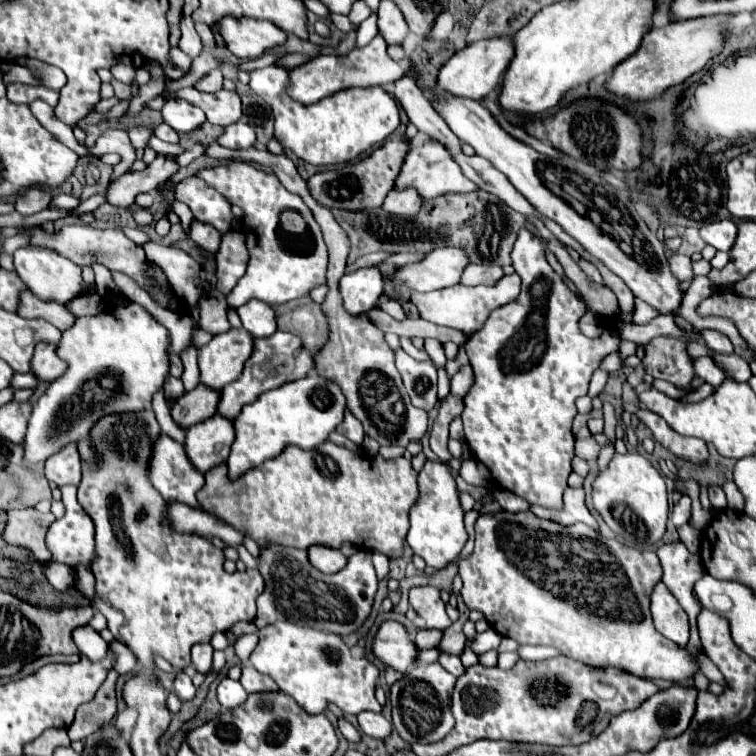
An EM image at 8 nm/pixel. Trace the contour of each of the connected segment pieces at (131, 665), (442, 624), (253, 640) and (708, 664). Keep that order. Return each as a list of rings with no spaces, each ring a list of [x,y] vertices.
[[[111,643],[111,651],[113,651],[113,657],[115,657],[115,665],[113,669],[119,673],[119,675],[125,675],[125,673],[131,673],[137,669],[137,663],[133,659],[133,653],[121,645],[121,643]]]
[[[425,585],[425,587],[413,587],[409,591],[409,603],[421,615],[431,629],[447,629],[451,625],[451,619],[445,613],[445,603],[439,597],[439,589]]]
[[[251,633],[240,637],[235,644],[235,653],[239,657],[241,664],[248,662],[248,657],[258,643],[258,635]]]
[[[701,653],[697,657],[697,663],[699,662],[702,673],[710,680],[715,681],[722,686],[725,685],[725,680],[719,669],[713,664],[713,662],[705,655]]]

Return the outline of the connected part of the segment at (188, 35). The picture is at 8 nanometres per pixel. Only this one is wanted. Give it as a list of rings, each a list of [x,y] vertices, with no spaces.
[[[185,17],[181,21],[181,39],[179,39],[179,49],[183,53],[187,53],[191,59],[201,55],[201,39],[193,27],[191,17]]]

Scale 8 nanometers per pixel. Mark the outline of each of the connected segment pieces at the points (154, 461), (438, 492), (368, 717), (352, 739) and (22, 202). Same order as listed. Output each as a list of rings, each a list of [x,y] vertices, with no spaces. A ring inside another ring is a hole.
[[[161,433],[151,449],[151,465],[147,465],[151,485],[165,501],[181,501],[197,507],[195,493],[203,487],[203,475],[191,465],[179,441]]]
[[[427,461],[425,467],[419,471],[419,501],[417,505],[411,509],[409,513],[409,533],[407,533],[407,543],[409,547],[413,549],[415,555],[421,555],[425,559],[425,563],[429,567],[435,567],[435,569],[443,569],[449,561],[453,561],[461,549],[465,547],[467,539],[469,539],[469,533],[465,529],[465,511],[459,503],[459,491],[457,491],[457,483],[455,483],[455,477],[451,475],[451,469],[447,463],[443,461]]]
[[[363,711],[357,715],[357,721],[359,721],[359,727],[365,735],[371,735],[371,737],[377,737],[377,739],[385,739],[389,733],[391,733],[391,723],[383,717],[383,715],[377,715],[377,713],[371,713],[371,711]]]
[[[339,719],[339,731],[343,733],[343,737],[345,737],[349,743],[359,743],[359,741],[361,741],[361,733],[359,733],[347,719]]]
[[[29,189],[29,191],[25,191],[25,195],[21,195],[17,199],[15,207],[21,215],[35,215],[35,213],[47,209],[49,201],[51,201],[49,193],[41,191],[41,189]]]

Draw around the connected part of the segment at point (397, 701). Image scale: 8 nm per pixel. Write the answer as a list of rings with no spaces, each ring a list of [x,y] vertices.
[[[441,663],[415,665],[409,669],[399,681],[391,685],[391,707],[393,707],[393,727],[405,743],[435,743],[441,741],[455,725],[451,715],[451,691],[455,687],[455,679]]]

